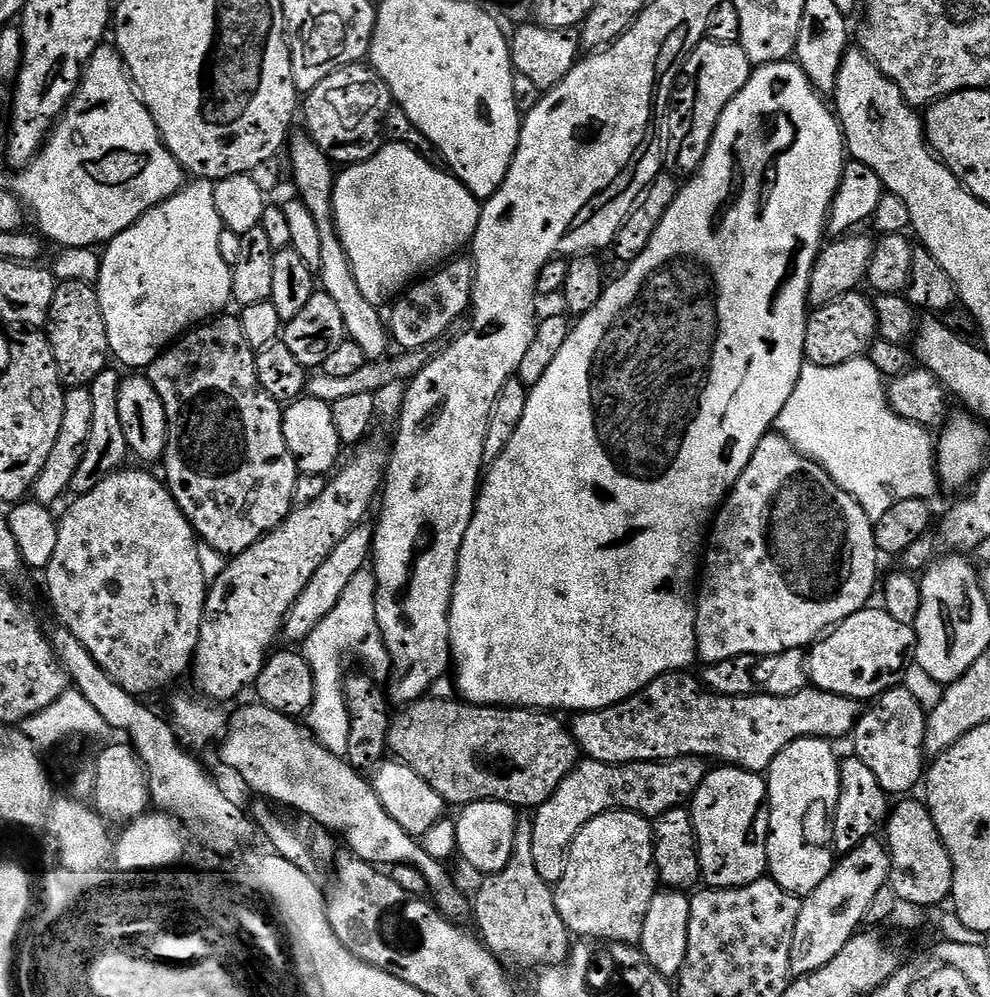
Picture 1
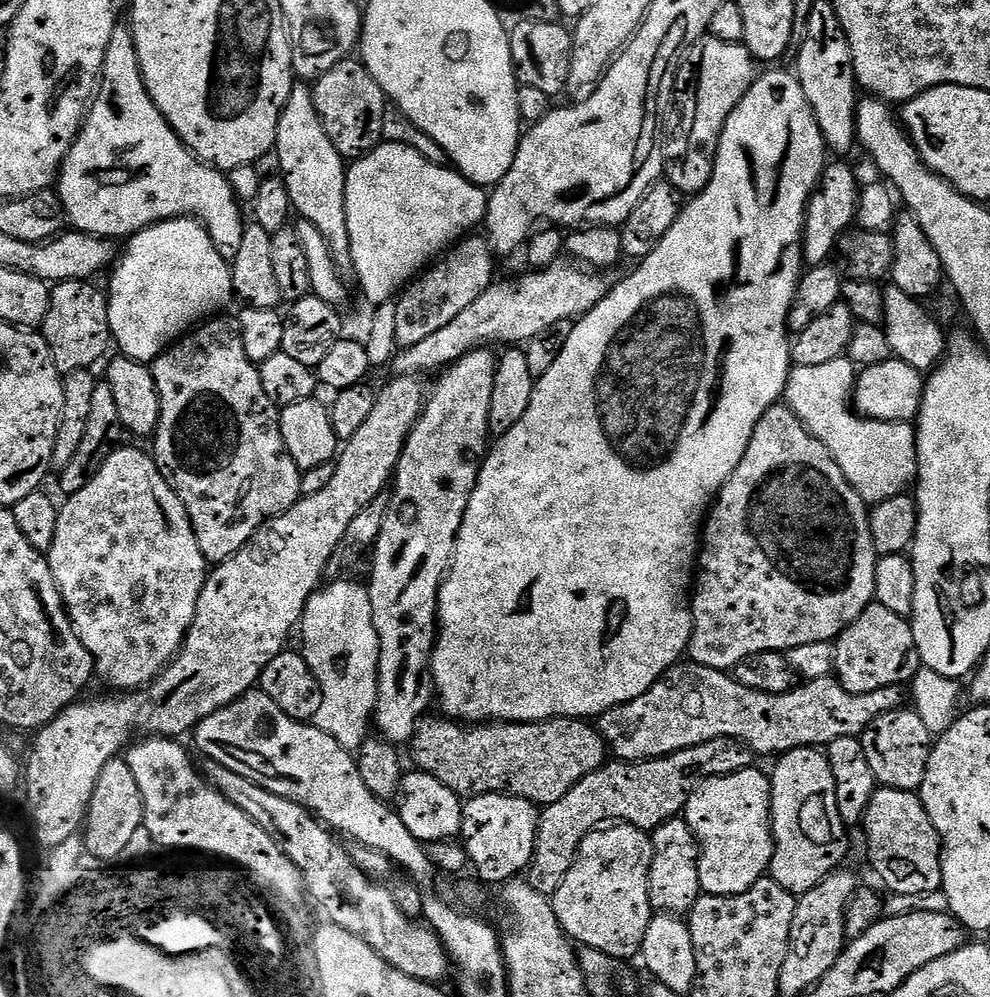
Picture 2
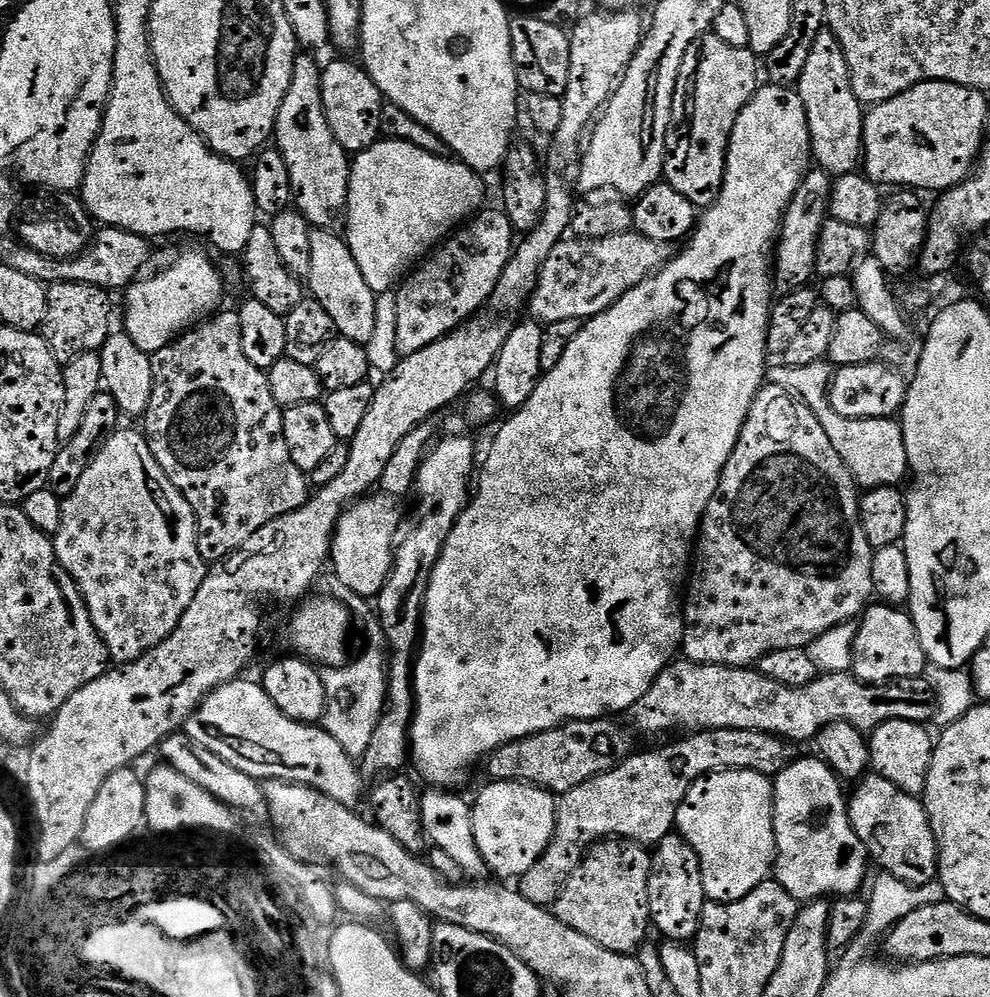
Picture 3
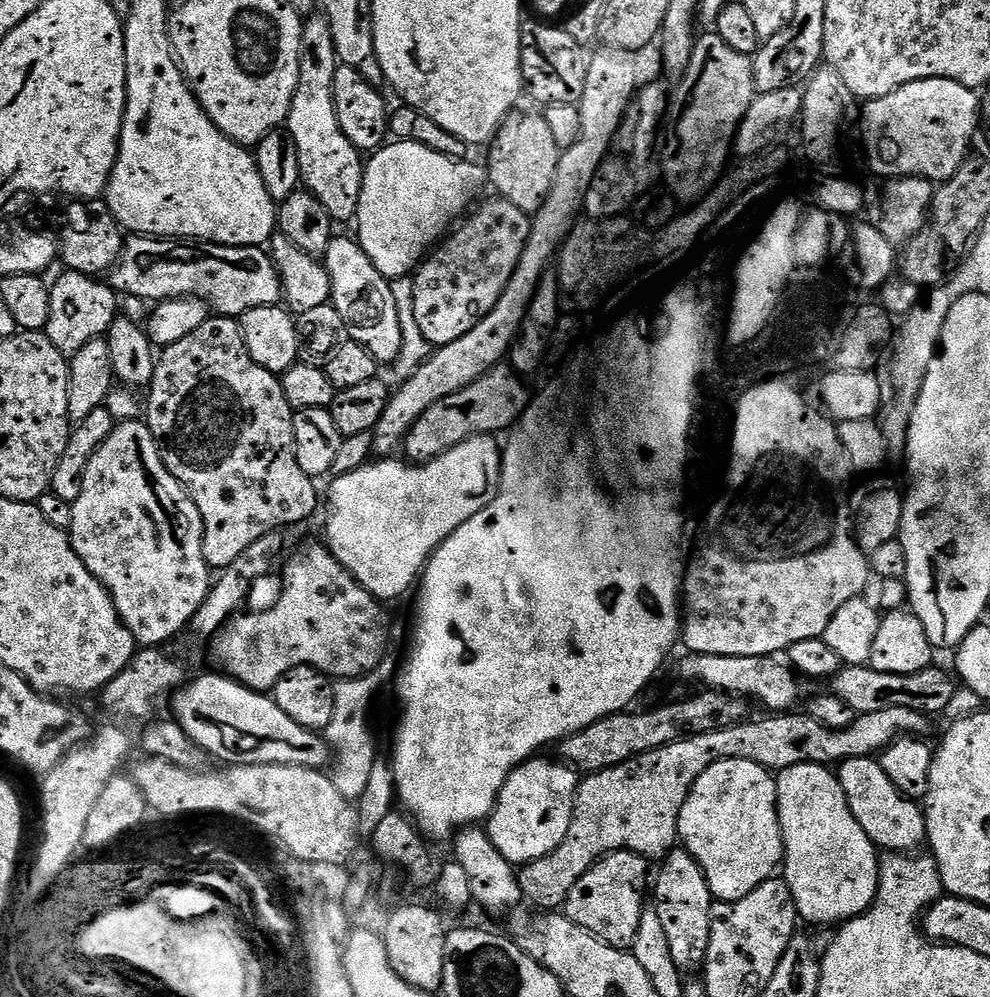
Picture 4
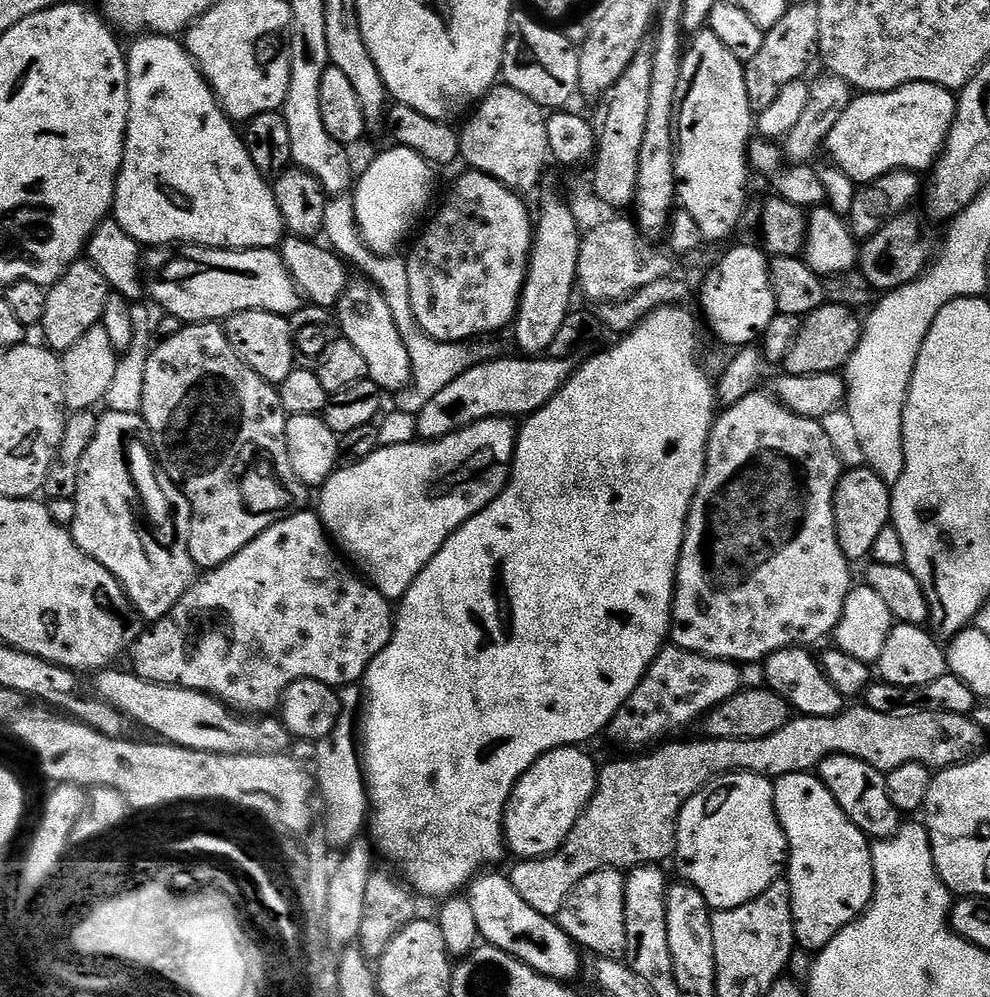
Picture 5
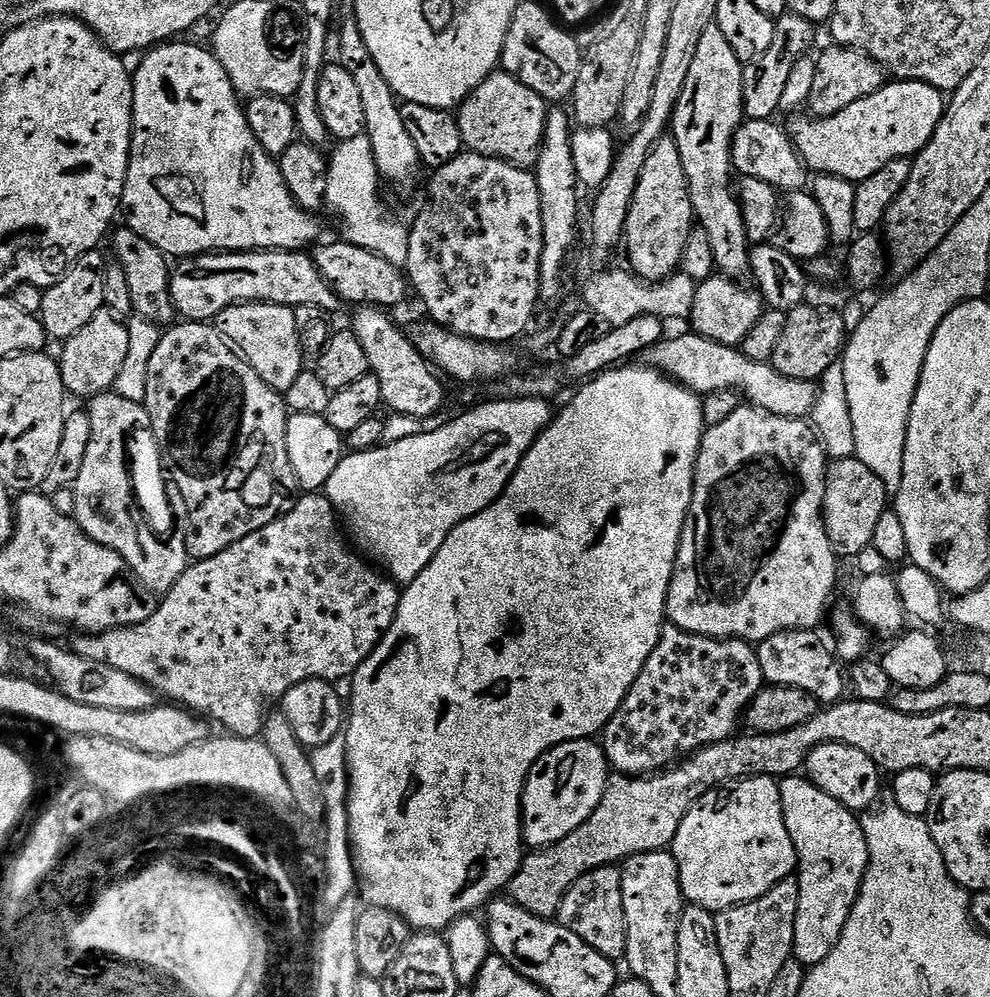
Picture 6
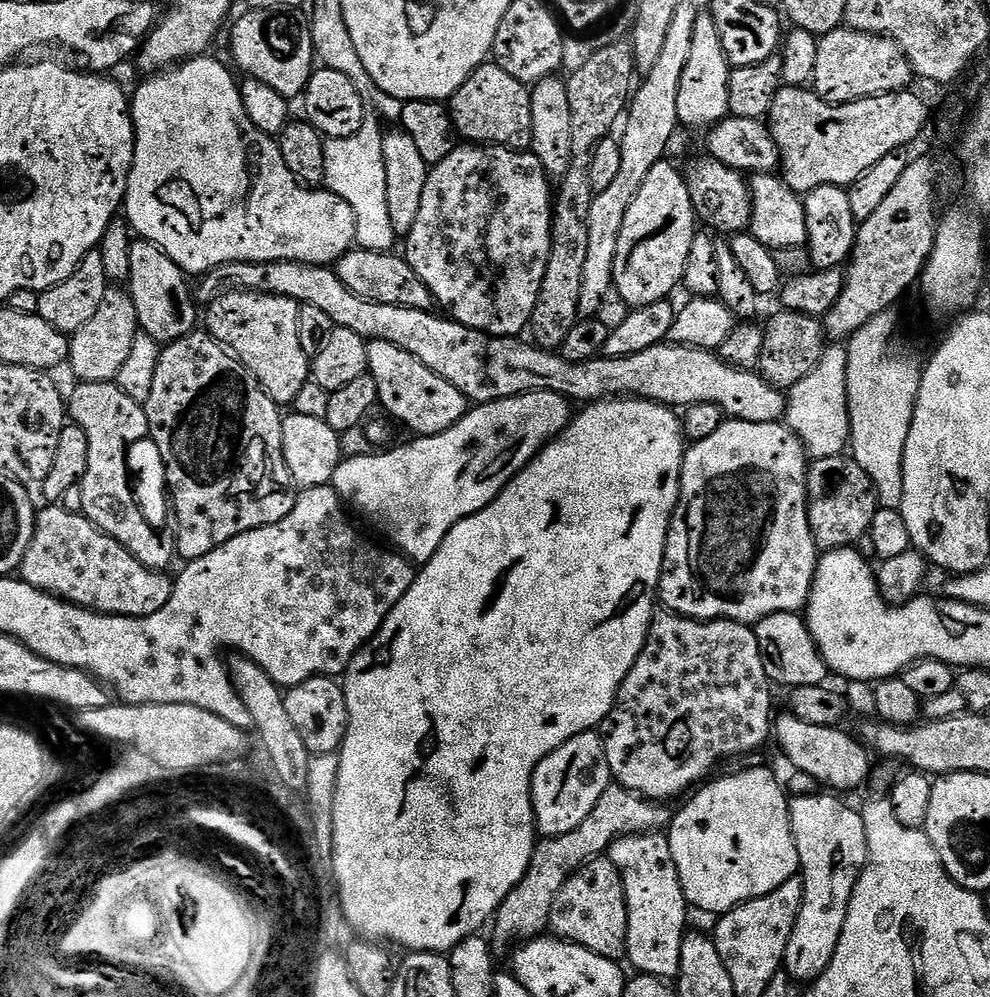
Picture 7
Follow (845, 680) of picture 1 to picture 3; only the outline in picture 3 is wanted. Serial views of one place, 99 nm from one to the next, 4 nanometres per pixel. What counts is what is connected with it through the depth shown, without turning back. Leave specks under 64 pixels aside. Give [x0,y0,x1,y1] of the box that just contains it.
[850,602,928,684]

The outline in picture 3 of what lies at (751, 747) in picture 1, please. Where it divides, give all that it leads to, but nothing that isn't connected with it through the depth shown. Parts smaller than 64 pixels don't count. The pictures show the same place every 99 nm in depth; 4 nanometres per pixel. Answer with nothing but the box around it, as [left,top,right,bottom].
[630,658,936,742]

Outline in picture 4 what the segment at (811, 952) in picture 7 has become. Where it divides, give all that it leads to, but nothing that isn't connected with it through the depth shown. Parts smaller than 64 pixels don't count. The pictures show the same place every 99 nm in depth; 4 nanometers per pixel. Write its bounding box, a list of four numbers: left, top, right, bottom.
[776,764,881,926]

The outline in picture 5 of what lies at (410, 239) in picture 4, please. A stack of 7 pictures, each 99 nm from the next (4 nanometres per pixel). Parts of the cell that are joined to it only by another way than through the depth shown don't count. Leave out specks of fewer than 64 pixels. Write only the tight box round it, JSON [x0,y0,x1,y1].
[354,146,433,256]

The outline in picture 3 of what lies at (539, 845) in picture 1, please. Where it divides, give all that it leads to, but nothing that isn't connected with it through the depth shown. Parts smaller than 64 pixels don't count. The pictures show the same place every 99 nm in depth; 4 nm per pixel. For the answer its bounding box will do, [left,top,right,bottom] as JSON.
[518,728,794,908]

